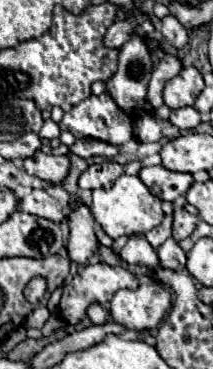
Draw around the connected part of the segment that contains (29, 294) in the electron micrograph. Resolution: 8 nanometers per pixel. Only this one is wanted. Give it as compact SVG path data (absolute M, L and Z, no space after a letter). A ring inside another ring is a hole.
M33 280L33 282L29 282L29 286L25 288L25 298L27 298L31 304L37 304L37 302L43 298L45 290L47 290L45 280Z

